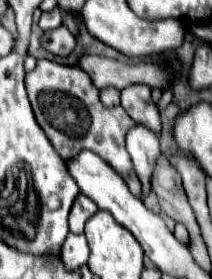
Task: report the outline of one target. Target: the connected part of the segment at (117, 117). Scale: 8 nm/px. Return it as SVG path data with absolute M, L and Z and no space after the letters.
M40 59L36 69L26 75L24 83L38 125L44 129L46 137L64 161L78 157L78 153L84 149L90 149L100 155L126 181L128 189L134 195L140 195L142 187L124 143L128 129L136 127L136 121L132 121L120 105L104 107L100 101L100 91L92 85L88 73L84 73L80 67L68 67L56 61Z

